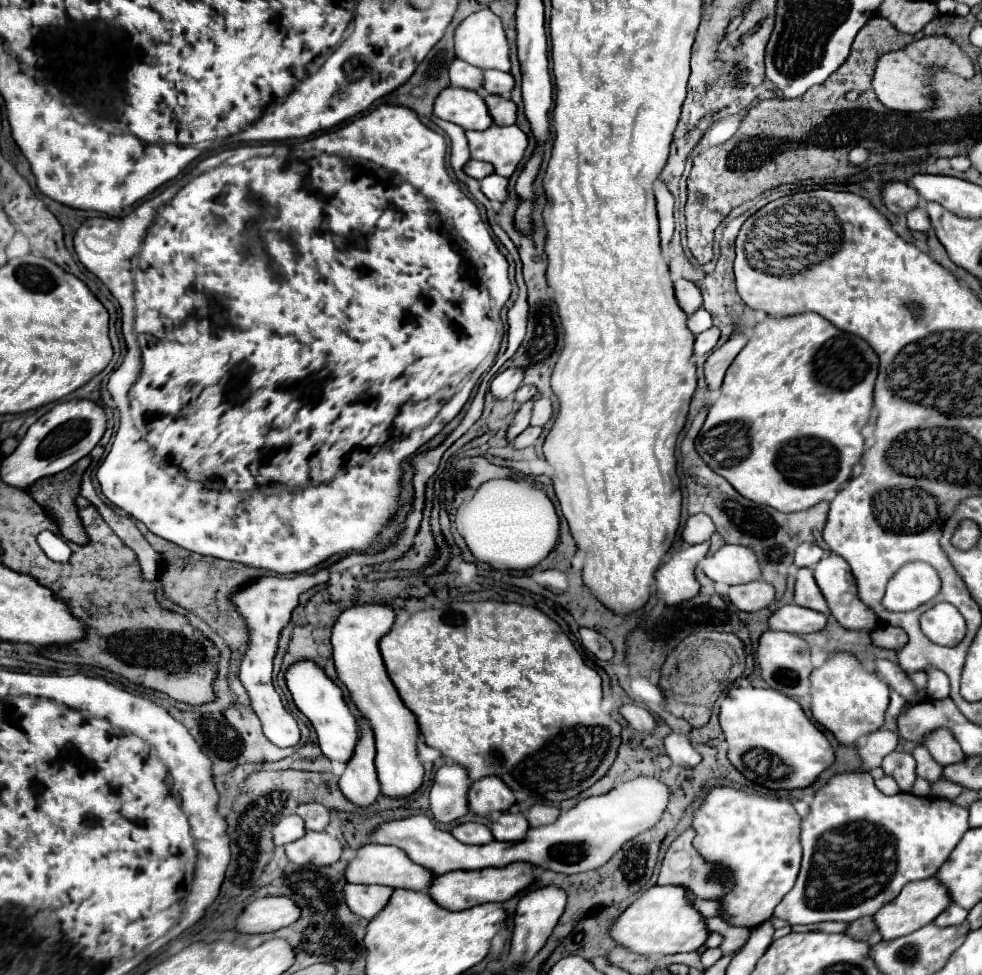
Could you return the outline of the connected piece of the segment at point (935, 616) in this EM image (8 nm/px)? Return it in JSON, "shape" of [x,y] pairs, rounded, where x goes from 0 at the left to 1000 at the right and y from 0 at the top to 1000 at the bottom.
{"shape":[[[963,617],[947,623],[937,633],[937,643],[948,657],[960,663],[975,662],[984,648],[982,634],[970,621]]]}

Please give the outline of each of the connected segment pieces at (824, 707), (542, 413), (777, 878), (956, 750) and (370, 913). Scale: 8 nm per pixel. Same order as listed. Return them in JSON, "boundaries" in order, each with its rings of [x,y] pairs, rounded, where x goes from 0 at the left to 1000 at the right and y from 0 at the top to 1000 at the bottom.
{"boundaries":[[[[851,670],[825,694],[827,735],[847,750],[855,764],[870,764],[876,756],[894,750],[900,744],[900,731],[904,727],[904,703],[888,688],[882,688],[878,680],[866,670]]],[[[550,407],[546,413],[544,413],[544,422],[542,422],[542,434],[540,436],[556,436],[560,432],[564,424],[564,417],[562,417],[562,411],[556,409],[556,407]]],[[[727,805],[713,828],[707,832],[705,848],[709,852],[707,869],[717,883],[725,887],[735,887],[745,897],[745,912],[733,922],[733,936],[741,949],[768,953],[782,945],[788,930],[798,922],[798,918],[809,910],[815,891],[815,836],[800,818],[785,817],[763,809],[747,809],[739,805]]],[[[955,748],[951,752],[947,752],[941,760],[941,764],[945,766],[945,770],[949,772],[949,776],[959,785],[969,785],[969,783],[978,783],[984,778],[982,770],[978,768],[978,764],[974,762],[974,758],[969,756],[969,752],[965,748]]],[[[350,908],[350,924],[358,936],[371,943],[379,943],[387,930],[395,926],[399,912],[389,908]]]]}

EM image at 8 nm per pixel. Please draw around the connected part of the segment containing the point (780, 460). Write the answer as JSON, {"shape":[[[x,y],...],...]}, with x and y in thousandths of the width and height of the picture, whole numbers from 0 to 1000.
{"shape":[[[831,321],[809,323],[809,325],[798,325],[798,327],[780,325],[776,331],[772,331],[768,335],[764,350],[760,352],[760,356],[749,364],[749,368],[741,376],[735,399],[733,399],[733,407],[723,415],[721,428],[709,448],[709,463],[727,485],[735,487],[756,510],[760,510],[768,516],[784,518],[796,526],[811,526],[811,524],[825,522],[837,514],[843,514],[844,525],[847,512],[870,490],[866,490],[866,485],[867,488],[870,488],[868,480],[876,480],[876,485],[879,482],[877,473],[881,464],[881,453],[878,438],[884,434],[886,422],[889,419],[890,393],[894,387],[894,374],[896,374],[894,364],[888,360],[888,356],[880,348],[851,337],[845,329],[841,329],[839,325],[835,325]]]}

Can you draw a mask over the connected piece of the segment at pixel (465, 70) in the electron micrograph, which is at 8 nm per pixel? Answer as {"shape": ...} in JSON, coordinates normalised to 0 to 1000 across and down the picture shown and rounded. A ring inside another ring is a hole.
{"shape":[[[462,61],[458,67],[458,87],[460,89],[473,89],[481,93],[489,93],[491,87],[491,73],[470,61]]]}

